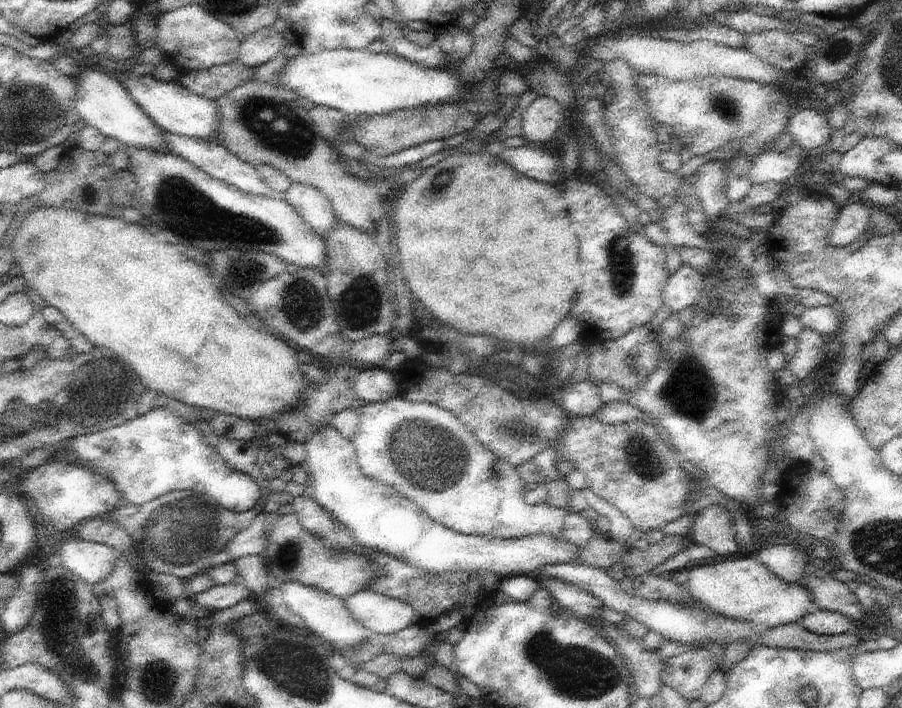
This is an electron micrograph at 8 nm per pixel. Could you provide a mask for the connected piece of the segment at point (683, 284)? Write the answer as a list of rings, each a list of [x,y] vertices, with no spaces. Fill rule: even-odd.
[[[681,262],[679,265],[680,268],[671,275],[663,290],[663,304],[666,304],[672,313],[695,305],[706,288],[705,276],[700,268]]]

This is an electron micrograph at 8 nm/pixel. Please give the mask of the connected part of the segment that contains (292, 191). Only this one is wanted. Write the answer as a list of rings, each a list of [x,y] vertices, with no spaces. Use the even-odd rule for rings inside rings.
[[[292,183],[283,197],[306,220],[306,224],[312,226],[312,230],[318,236],[325,239],[330,234],[330,230],[336,224],[337,216],[332,202],[318,188],[307,183]]]

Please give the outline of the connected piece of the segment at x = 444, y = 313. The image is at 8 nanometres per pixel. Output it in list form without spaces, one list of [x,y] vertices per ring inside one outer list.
[[[485,148],[482,150],[478,150],[478,152],[458,152],[452,156],[448,156],[444,158],[444,160],[434,164],[427,169],[422,170],[422,172],[412,181],[408,183],[406,187],[406,191],[401,194],[399,199],[397,200],[397,207],[393,210],[391,215],[392,221],[392,232],[393,232],[393,251],[395,255],[395,262],[393,264],[396,280],[405,284],[410,288],[412,294],[415,296],[416,300],[419,300],[425,307],[430,308],[431,312],[435,315],[435,318],[438,318],[442,324],[446,324],[446,326],[450,326],[450,328],[456,328],[458,332],[462,332],[462,334],[472,334],[472,336],[492,336],[493,338],[500,338],[500,340],[504,340],[504,344],[508,345],[510,348],[523,348],[524,350],[534,349],[538,343],[544,341],[548,336],[558,328],[558,325],[568,314],[571,313],[572,308],[574,308],[574,304],[577,303],[578,294],[583,287],[583,272],[580,268],[580,255],[579,255],[579,240],[576,236],[573,228],[571,227],[571,220],[568,212],[568,207],[566,201],[564,200],[564,194],[561,188],[554,188],[554,186],[550,186],[550,184],[544,184],[544,182],[536,182],[536,180],[530,180],[530,178],[526,178],[526,176],[522,176],[516,168],[512,168],[508,162],[504,162],[502,158],[498,158],[498,156],[493,156]]]

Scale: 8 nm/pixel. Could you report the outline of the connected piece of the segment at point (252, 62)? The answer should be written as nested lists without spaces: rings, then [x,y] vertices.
[[[274,26],[262,28],[248,36],[241,38],[239,59],[250,68],[258,68],[272,58],[276,58],[284,48],[284,33],[280,33]]]

